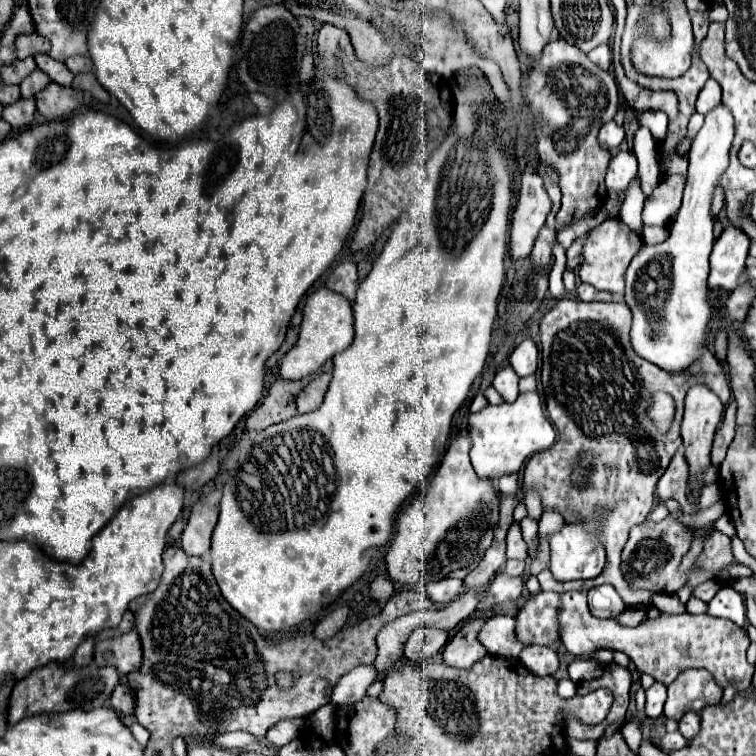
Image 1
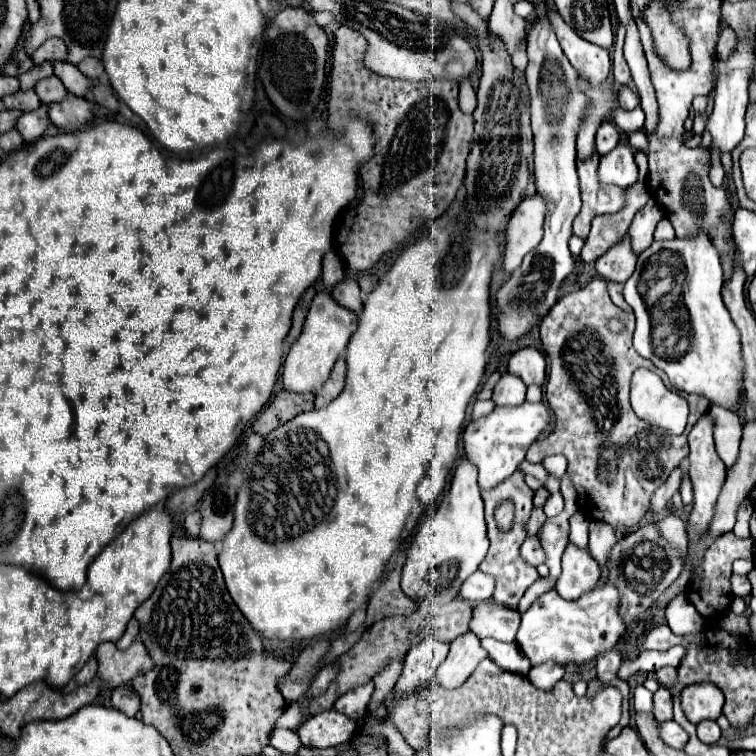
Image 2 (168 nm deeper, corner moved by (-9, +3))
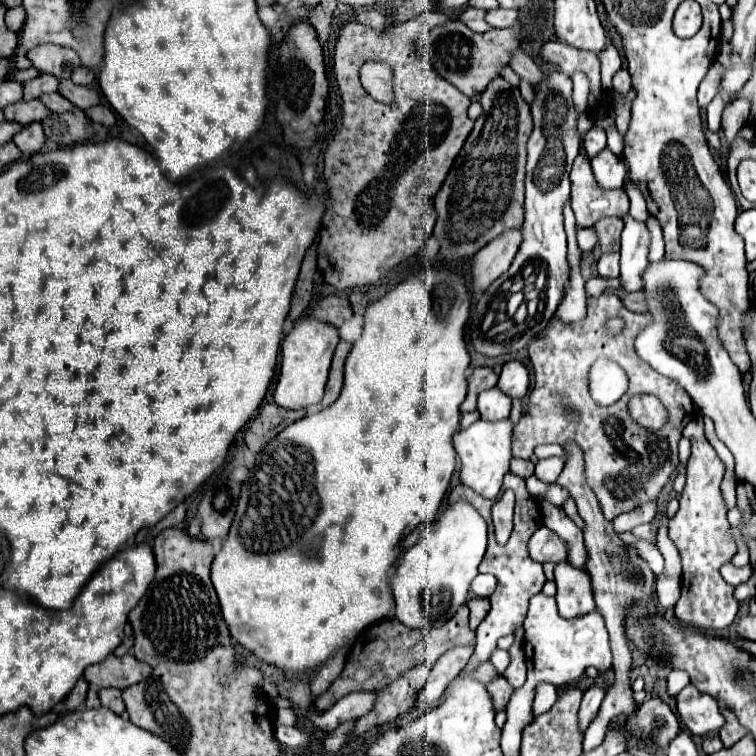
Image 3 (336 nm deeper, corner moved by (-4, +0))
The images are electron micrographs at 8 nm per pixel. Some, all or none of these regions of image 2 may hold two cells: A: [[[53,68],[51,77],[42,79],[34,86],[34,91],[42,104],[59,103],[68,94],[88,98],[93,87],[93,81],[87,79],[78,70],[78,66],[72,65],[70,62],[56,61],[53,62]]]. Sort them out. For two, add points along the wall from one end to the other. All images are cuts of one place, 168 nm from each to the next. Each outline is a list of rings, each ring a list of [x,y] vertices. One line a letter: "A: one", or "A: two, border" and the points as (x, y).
A: two, border (53, 73), (62, 83), (69, 93)

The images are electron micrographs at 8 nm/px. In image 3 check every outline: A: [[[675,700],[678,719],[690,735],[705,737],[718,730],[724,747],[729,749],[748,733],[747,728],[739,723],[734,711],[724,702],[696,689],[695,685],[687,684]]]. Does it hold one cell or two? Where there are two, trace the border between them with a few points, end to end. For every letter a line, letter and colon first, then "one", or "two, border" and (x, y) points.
A: two, border (718, 701), (718, 710), (724, 718), (719, 731)

